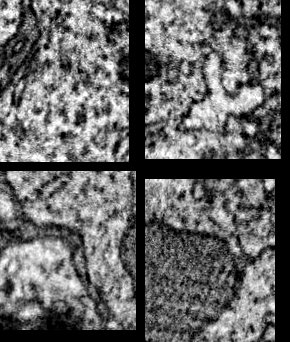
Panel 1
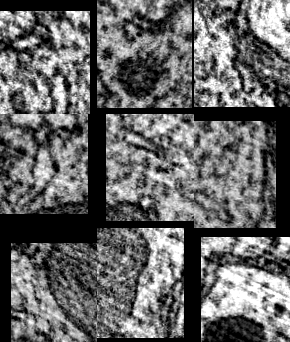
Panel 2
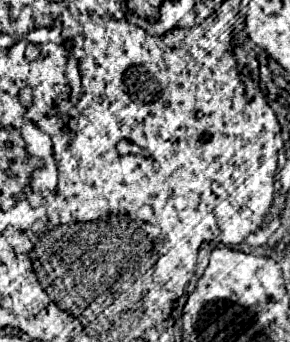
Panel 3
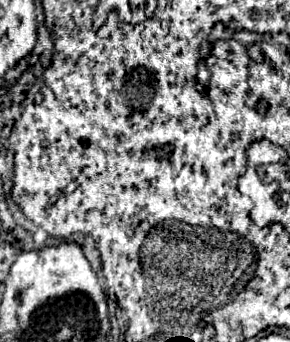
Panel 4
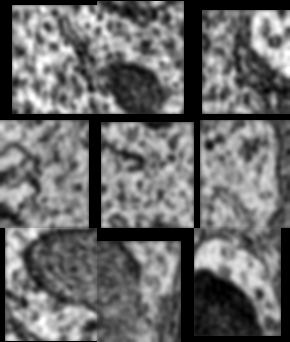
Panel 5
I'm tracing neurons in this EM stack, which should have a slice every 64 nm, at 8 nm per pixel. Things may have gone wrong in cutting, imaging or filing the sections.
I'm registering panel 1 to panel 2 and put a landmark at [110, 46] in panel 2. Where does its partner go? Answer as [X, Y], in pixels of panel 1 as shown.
[166, 40]

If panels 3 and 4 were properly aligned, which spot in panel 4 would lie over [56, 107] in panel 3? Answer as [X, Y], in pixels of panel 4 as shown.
[231, 110]

